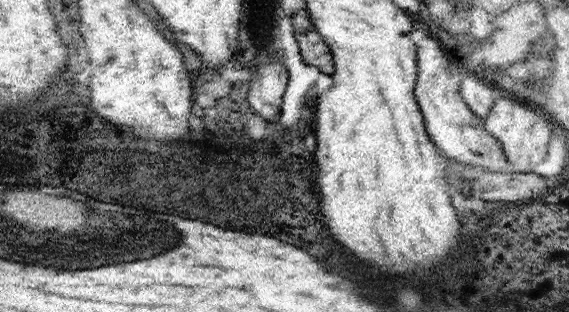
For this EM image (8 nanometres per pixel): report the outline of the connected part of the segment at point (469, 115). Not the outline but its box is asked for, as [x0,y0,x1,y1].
[413,38,507,172]

